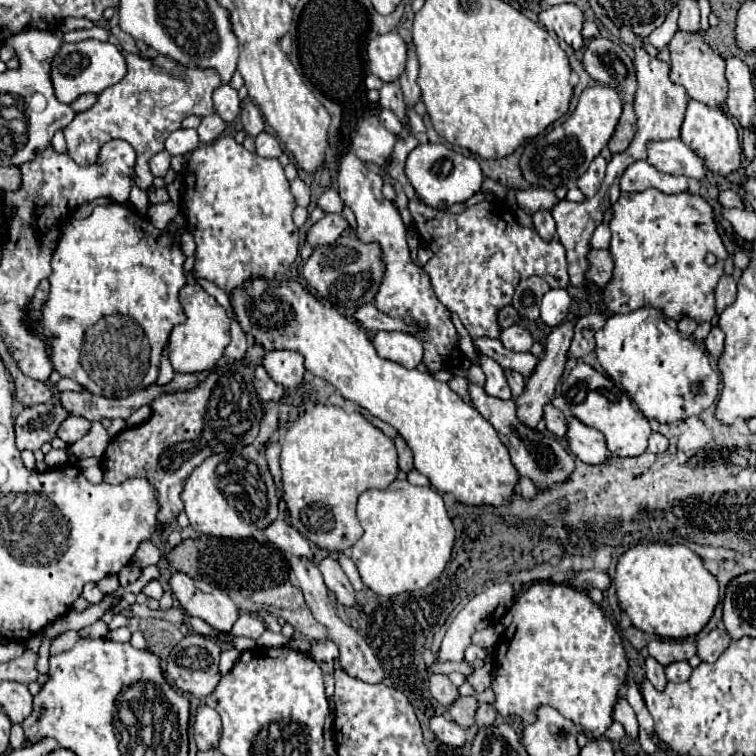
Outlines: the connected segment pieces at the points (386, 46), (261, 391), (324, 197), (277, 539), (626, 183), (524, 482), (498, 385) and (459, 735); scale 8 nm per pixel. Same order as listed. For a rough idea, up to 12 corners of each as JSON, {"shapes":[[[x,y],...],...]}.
{"shapes":[[[397,32],[367,44],[367,66],[381,82],[405,70],[407,44]],[[263,366],[255,368],[255,390],[263,402],[279,400],[285,388],[271,380]],[[329,186],[317,204],[325,212],[341,212],[337,186]],[[283,518],[263,530],[289,554],[313,558],[309,542]],[[647,160],[623,172],[623,192],[679,194],[689,178],[657,172]],[[519,478],[519,492],[525,500],[537,496],[537,488],[529,478]],[[481,356],[487,376],[485,392],[511,398],[505,370],[489,356]],[[447,716],[429,720],[431,732],[449,746],[463,746],[465,728]]]}

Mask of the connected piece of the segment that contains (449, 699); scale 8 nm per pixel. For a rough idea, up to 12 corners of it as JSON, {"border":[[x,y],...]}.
{"border":[[433,674],[431,696],[445,708],[459,696],[445,674]]}

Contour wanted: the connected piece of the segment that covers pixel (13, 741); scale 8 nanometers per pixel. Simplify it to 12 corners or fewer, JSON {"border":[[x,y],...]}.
{"border":[[13,725],[9,748],[20,749],[24,739],[21,725]]}

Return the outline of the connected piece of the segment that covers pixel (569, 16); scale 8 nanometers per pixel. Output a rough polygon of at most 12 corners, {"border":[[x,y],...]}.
{"border":[[575,4],[553,6],[539,20],[575,52],[587,42]]}

